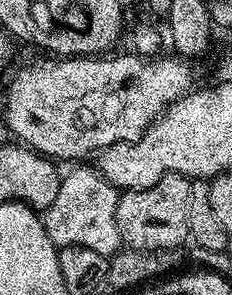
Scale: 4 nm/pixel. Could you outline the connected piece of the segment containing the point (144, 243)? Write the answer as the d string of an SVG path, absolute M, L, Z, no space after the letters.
M165 174L151 188L126 190L117 199L117 227L121 241L135 250L176 250L189 238L187 196L190 179L183 174Z

